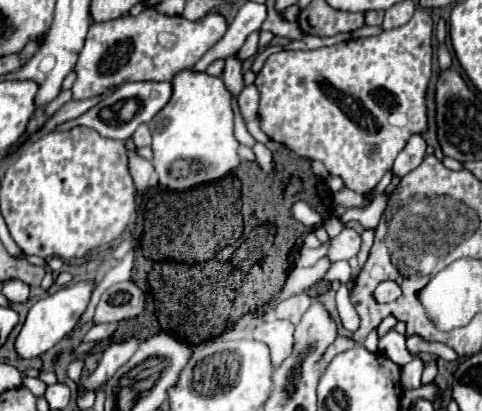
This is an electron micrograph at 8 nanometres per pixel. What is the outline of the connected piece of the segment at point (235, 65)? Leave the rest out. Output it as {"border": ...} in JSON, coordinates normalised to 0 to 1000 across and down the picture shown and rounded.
{"border":[[[479,134],[479,139],[467,144],[467,173],[463,173],[463,187],[459,187],[459,192],[463,192],[467,212],[475,217],[475,226],[479,226],[483,236],[496,236],[496,226],[500,226],[500,217],[504,217],[508,207],[504,207],[500,148],[488,144],[488,134]]]}

